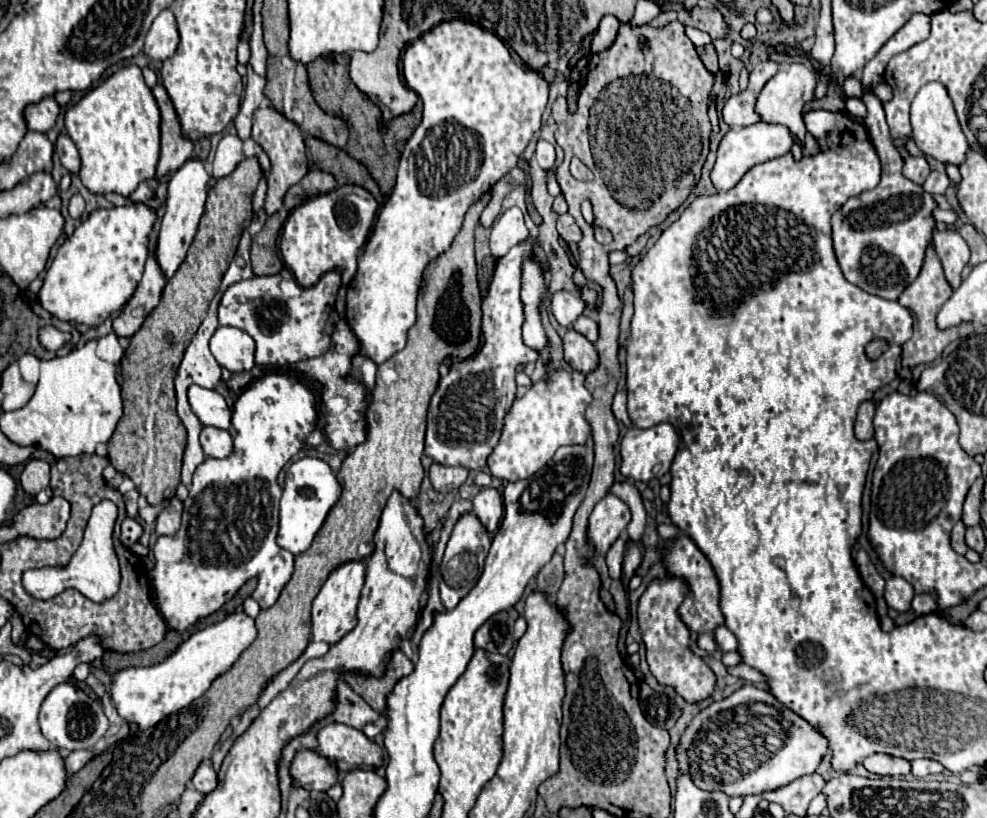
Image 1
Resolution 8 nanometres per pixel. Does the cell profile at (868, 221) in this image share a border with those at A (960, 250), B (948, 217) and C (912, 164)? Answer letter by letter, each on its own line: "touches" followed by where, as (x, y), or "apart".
A: touches (932, 233)
B: touches (933, 216)
C: touches (907, 177)

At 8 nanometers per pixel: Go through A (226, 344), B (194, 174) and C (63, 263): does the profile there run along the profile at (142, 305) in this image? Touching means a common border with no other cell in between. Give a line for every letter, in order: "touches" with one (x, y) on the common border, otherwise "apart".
A: apart
B: touches (160, 265)
C: touches (137, 284)

